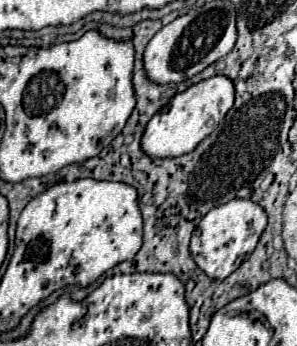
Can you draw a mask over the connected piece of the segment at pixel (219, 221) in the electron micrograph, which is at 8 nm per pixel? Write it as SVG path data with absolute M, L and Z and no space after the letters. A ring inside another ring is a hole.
M250 199L228 201L224 205L214 207L212 211L208 211L206 217L198 223L198 227L192 233L190 253L196 261L196 265L208 277L226 279L232 271L236 271L240 267L240 263L246 259L246 255L252 253L264 227L266 227L266 213L258 203L254 203Z

